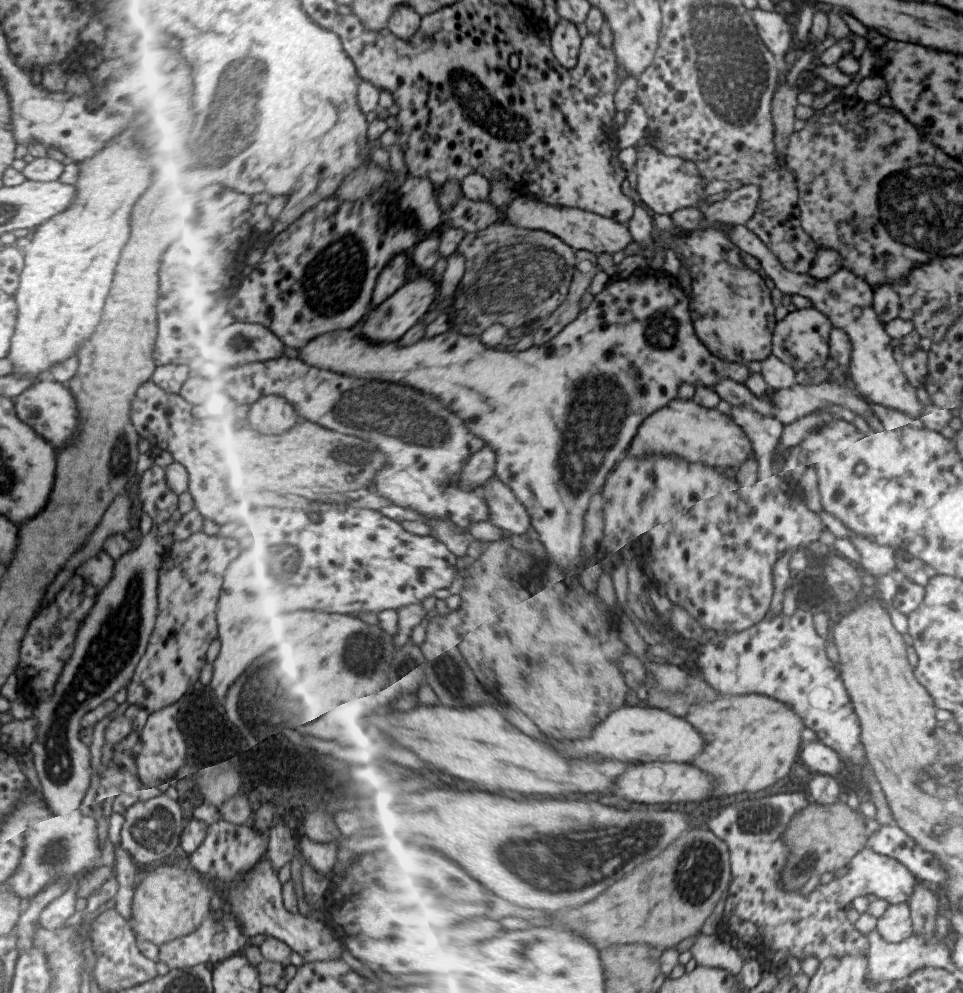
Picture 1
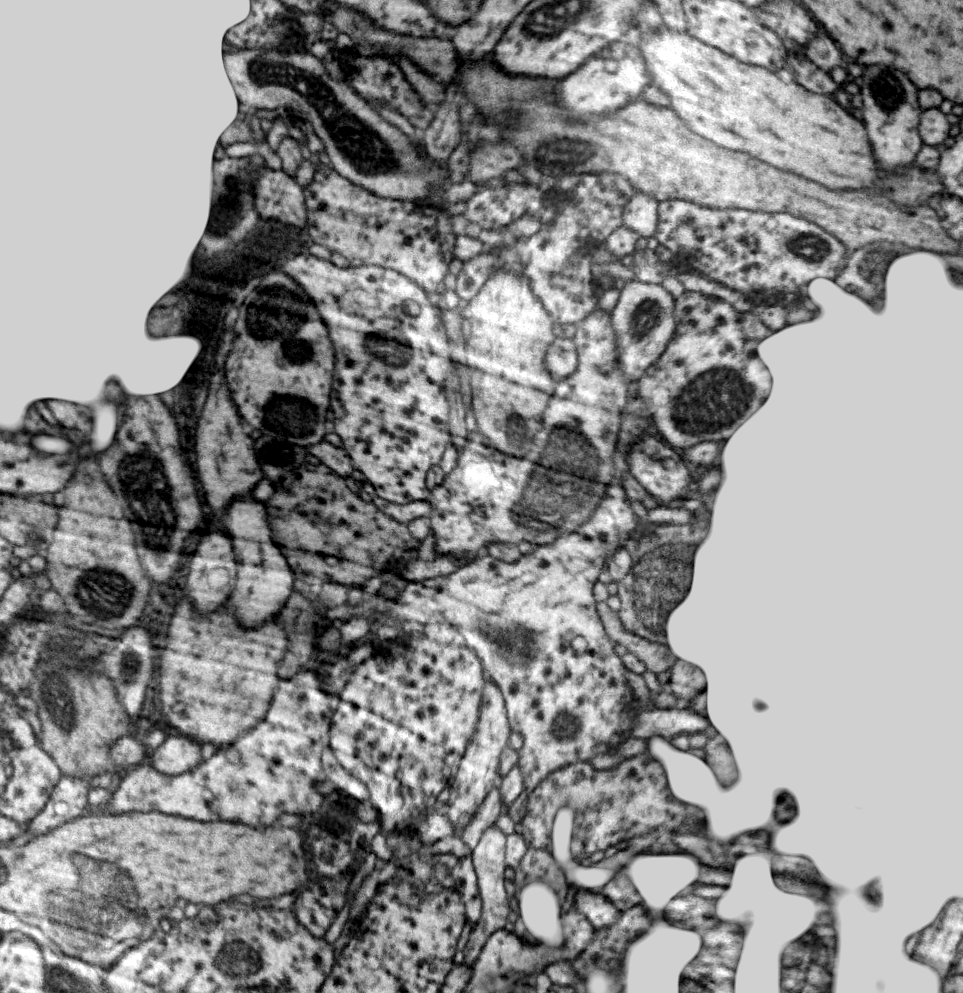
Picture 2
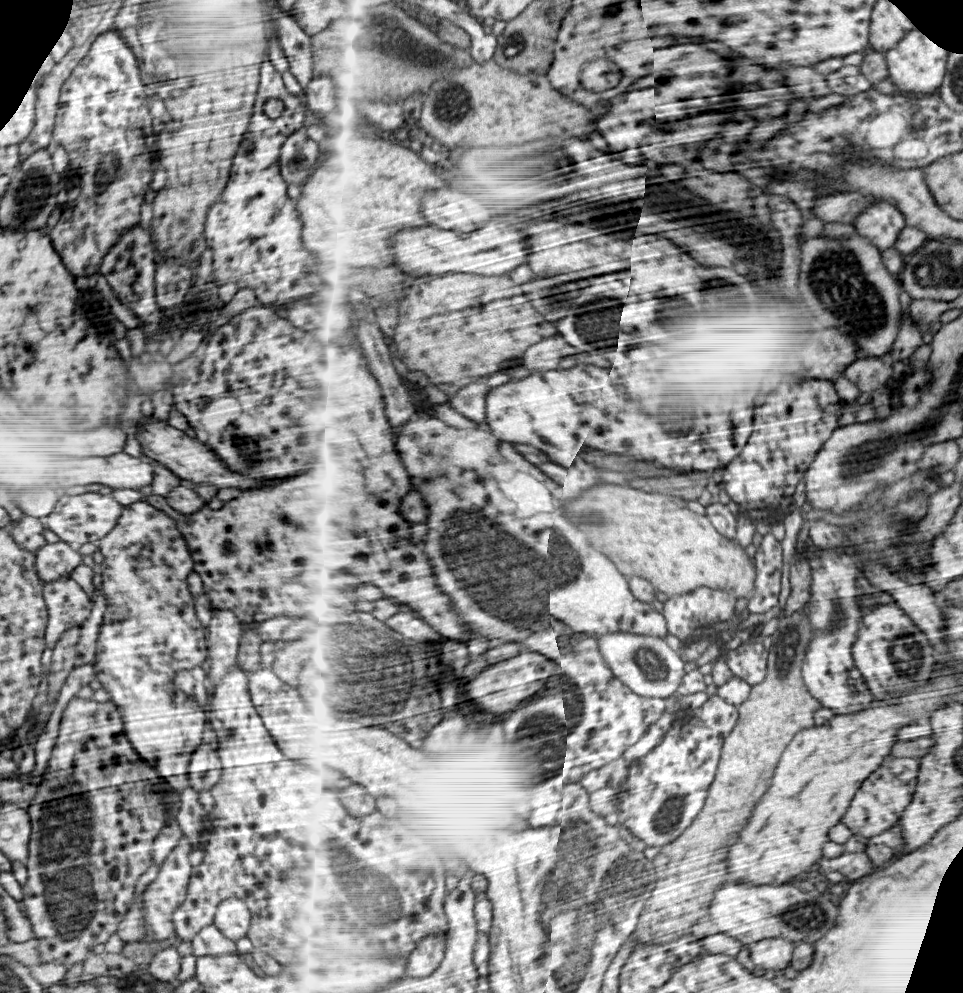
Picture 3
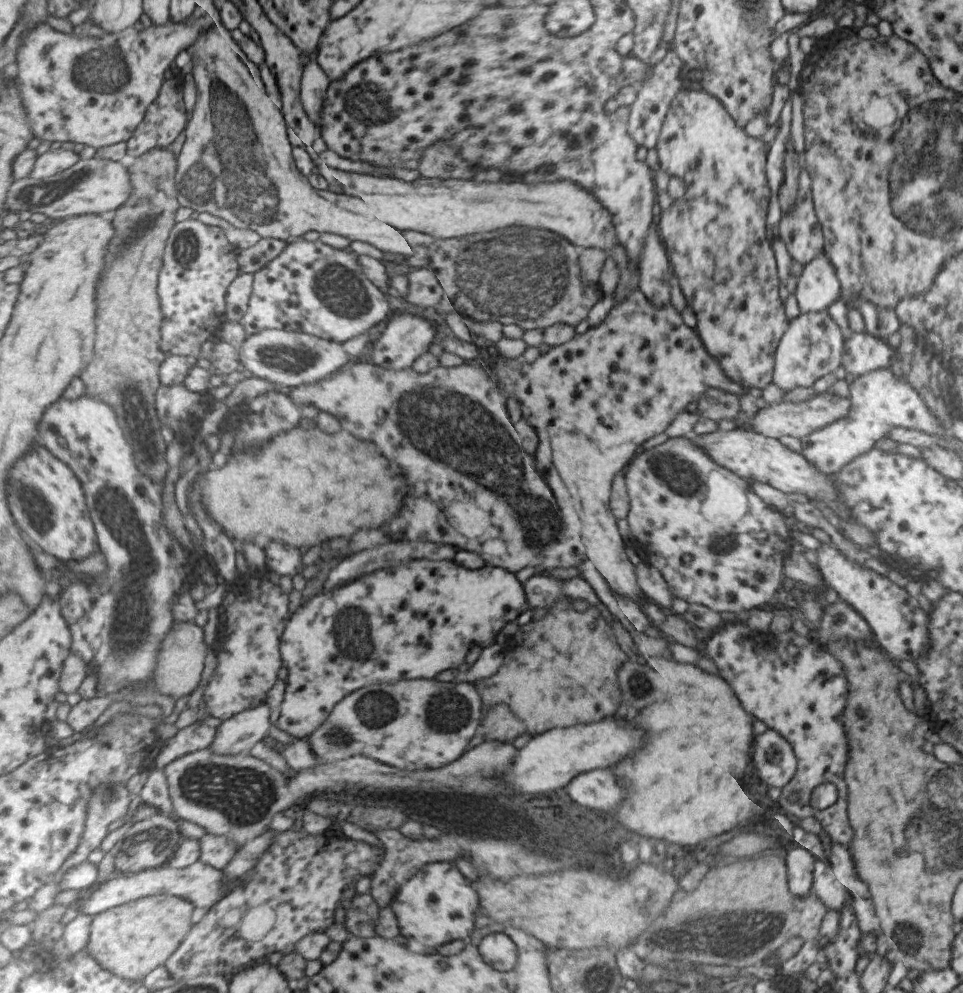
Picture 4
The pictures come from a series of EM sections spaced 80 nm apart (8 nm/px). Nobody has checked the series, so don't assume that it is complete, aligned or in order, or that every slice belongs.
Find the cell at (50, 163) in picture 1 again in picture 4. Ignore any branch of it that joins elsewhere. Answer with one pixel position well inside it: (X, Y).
(53, 163)

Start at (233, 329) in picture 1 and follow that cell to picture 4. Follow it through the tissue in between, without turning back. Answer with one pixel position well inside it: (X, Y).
(286, 357)

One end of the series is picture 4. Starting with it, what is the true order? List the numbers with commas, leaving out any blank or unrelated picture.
4, 3, 2, 1

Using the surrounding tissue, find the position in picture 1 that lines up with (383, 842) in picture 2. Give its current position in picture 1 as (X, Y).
(819, 532)

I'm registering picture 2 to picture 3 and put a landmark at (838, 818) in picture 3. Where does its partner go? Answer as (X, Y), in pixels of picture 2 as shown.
(773, 77)

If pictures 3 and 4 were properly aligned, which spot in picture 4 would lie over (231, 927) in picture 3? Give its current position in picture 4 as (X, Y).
(562, 6)

